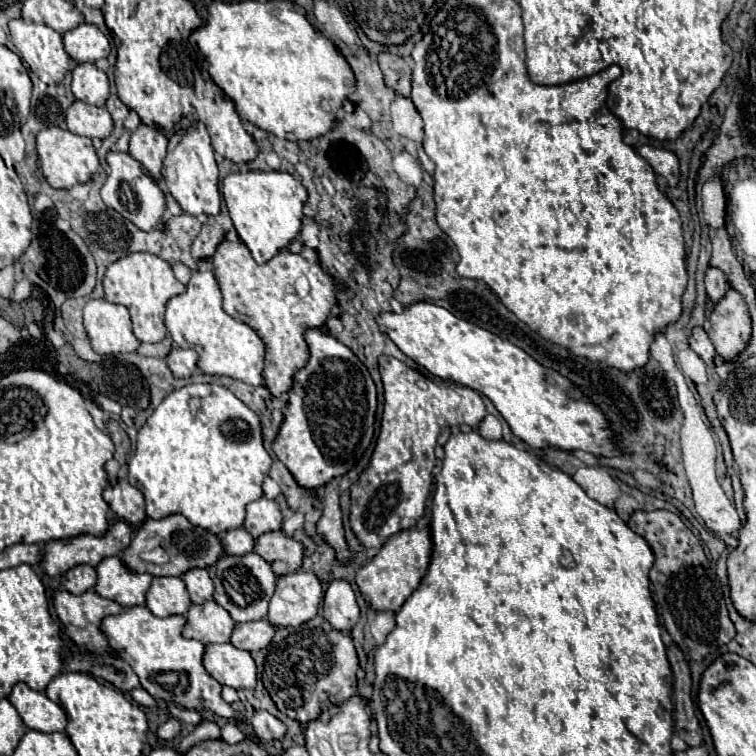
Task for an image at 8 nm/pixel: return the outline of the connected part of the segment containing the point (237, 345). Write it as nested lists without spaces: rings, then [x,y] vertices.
[[[195,272],[187,290],[179,296],[173,296],[167,304],[165,326],[177,346],[187,344],[199,354],[199,368],[205,374],[219,374],[241,380],[251,386],[261,386],[261,370],[263,370],[263,356],[265,344],[257,336],[253,328],[245,322],[231,318],[221,306],[221,290],[213,272]]]

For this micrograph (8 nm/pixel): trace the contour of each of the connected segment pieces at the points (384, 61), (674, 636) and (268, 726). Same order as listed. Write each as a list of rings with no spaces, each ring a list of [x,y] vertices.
[[[383,52],[379,54],[379,68],[383,72],[385,84],[395,92],[405,98],[411,94],[411,64],[403,60],[401,56]]]
[[[669,510],[635,512],[629,520],[629,528],[645,536],[655,554],[649,578],[661,606],[665,630],[679,650],[689,660],[701,662],[709,654],[709,648],[721,648],[733,640],[735,626],[729,620],[717,576],[711,570],[701,540],[681,522],[681,518]]]
[[[265,710],[255,712],[251,724],[253,724],[253,730],[255,730],[257,738],[263,740],[263,742],[279,740],[279,738],[283,738],[283,734],[285,734],[285,730],[287,730],[287,726],[285,726],[279,718],[275,718],[273,714],[269,714],[269,712],[265,712]]]

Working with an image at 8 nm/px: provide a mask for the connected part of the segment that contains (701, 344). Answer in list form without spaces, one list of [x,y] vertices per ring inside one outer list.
[[[693,328],[693,334],[689,338],[689,344],[691,344],[691,350],[705,362],[705,364],[713,364],[715,360],[715,348],[707,336],[707,332],[703,328]]]

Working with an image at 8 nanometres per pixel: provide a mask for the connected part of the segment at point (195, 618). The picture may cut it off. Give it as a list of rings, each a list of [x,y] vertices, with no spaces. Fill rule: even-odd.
[[[213,600],[205,604],[193,604],[185,614],[185,620],[183,638],[193,638],[203,644],[229,642],[231,630],[235,626],[229,612]]]

